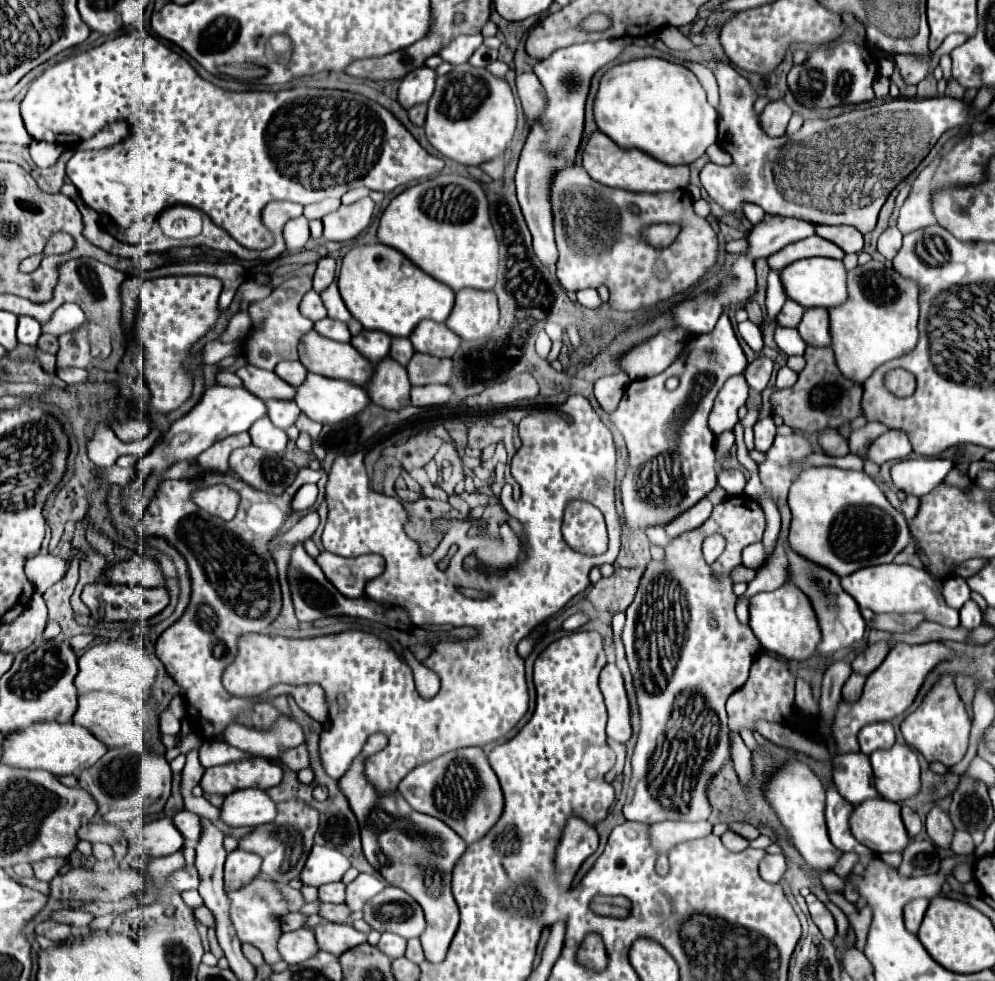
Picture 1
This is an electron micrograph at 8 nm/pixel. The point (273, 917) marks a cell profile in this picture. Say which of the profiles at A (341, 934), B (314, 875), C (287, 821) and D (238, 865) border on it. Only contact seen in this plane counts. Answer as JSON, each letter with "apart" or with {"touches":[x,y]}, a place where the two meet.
{"A":"apart","B":"apart","C":{"touches":[270,878]},"D":{"touches":[243,884]}}

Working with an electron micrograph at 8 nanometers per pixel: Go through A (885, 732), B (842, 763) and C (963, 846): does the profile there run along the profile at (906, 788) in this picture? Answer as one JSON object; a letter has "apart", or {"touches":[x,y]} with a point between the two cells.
{"A":{"touches":[882,748]},"B":{"touches":[873,777]},"C":"apart"}

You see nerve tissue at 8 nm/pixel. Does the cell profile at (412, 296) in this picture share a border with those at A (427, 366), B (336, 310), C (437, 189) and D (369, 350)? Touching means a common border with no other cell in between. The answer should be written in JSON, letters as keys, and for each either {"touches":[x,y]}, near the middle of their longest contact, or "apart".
{"A":"apart","B":{"touches":[343,299]},"C":{"touches":[417,265]},"D":{"touches":[379,330]}}

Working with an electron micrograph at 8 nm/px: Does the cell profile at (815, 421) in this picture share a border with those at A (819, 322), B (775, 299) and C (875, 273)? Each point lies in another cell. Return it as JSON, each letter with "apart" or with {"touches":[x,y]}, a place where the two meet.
{"A":{"touches":[819,347]},"B":"apart","C":{"touches":[841,371]}}

